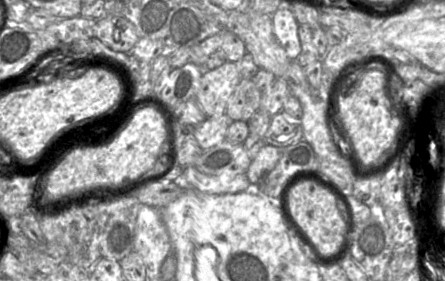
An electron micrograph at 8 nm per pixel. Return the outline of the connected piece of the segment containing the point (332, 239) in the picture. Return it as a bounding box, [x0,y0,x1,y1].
[288,177,346,255]

